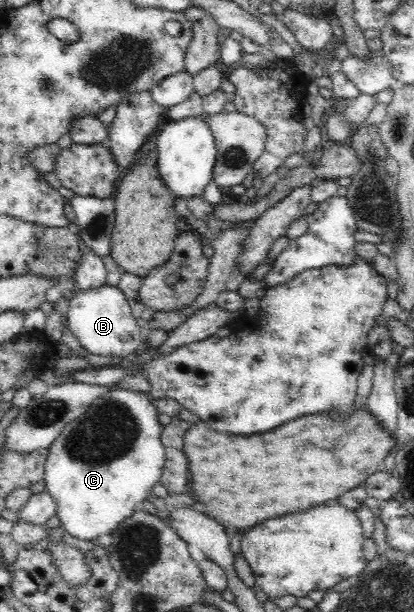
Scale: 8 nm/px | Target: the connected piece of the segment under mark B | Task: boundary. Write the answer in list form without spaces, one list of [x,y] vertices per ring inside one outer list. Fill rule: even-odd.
[[[107,283],[99,288],[75,289],[69,300],[66,318],[69,328],[81,344],[84,353],[95,356],[132,356],[137,355],[144,344],[141,328],[133,316],[130,301],[118,286]]]

